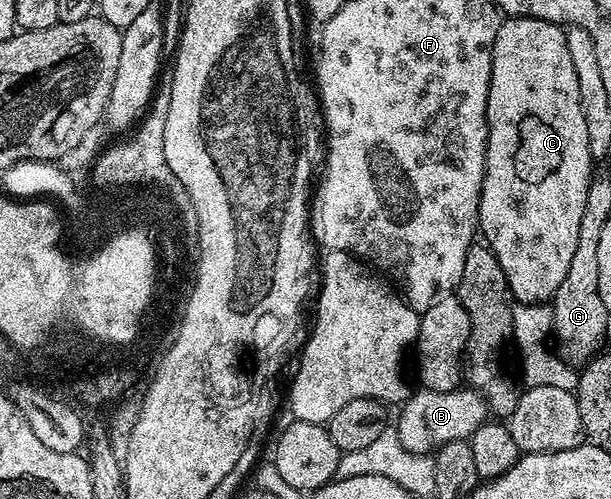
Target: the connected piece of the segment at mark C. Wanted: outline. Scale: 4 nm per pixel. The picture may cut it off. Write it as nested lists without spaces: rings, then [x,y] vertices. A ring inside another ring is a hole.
[[[510,16],[502,19],[499,34],[495,34],[493,43],[493,61],[491,62],[491,86],[487,98],[487,154],[485,155],[485,173],[479,202],[480,235],[484,243],[495,254],[499,266],[503,266],[509,283],[512,299],[526,304],[539,304],[552,301],[557,293],[559,282],[567,276],[571,257],[575,254],[575,245],[579,242],[579,221],[583,219],[583,206],[587,202],[589,182],[595,175],[595,161],[587,146],[587,125],[583,123],[583,114],[579,110],[579,81],[575,78],[575,62],[571,62],[571,53],[567,50],[566,29],[559,24],[552,24],[534,16]]]

